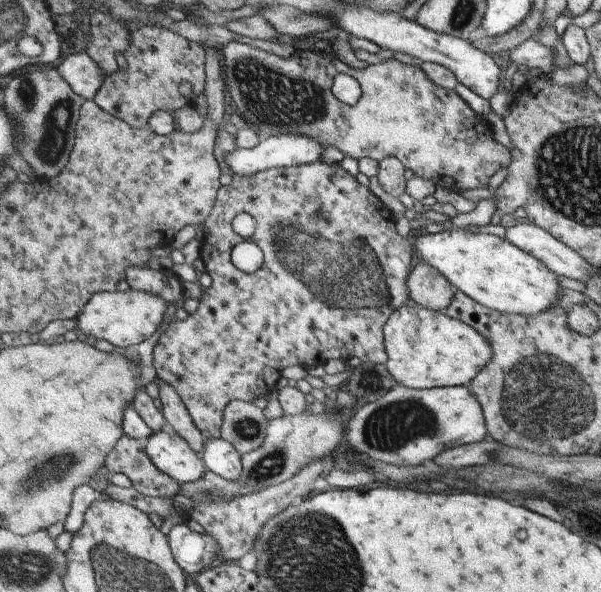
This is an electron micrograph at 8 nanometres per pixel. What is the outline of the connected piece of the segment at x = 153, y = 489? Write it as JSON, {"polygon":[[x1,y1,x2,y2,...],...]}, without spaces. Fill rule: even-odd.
{"polygon":[[123,436,105,462,110,474,124,473,142,494,151,497,173,497,180,494,181,483,164,474,145,453,146,440]]}

